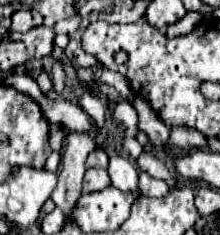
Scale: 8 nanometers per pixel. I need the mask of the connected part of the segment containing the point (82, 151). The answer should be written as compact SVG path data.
M62 125L62 161L58 169L58 185L52 191L52 201L64 213L68 213L82 191L82 177L84 177L84 161L90 151L96 149L96 143L90 135L82 135Z

